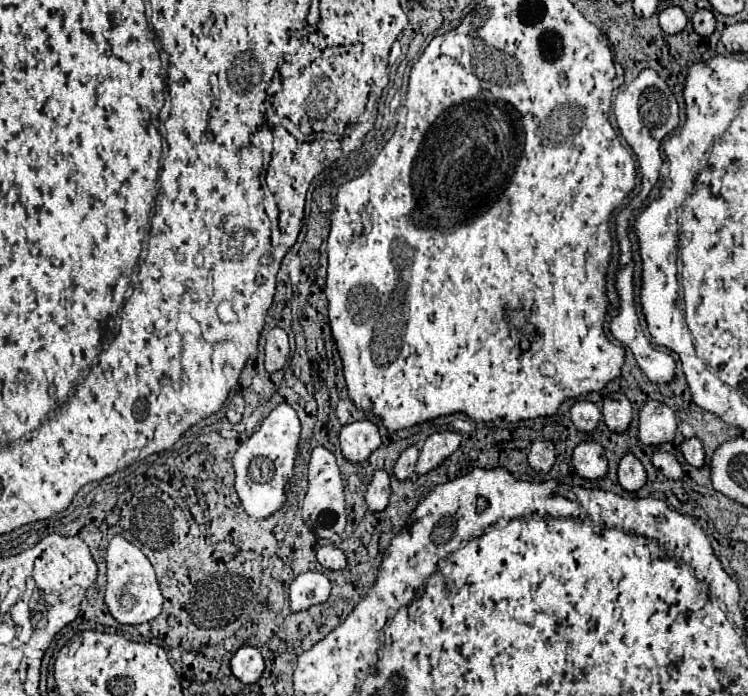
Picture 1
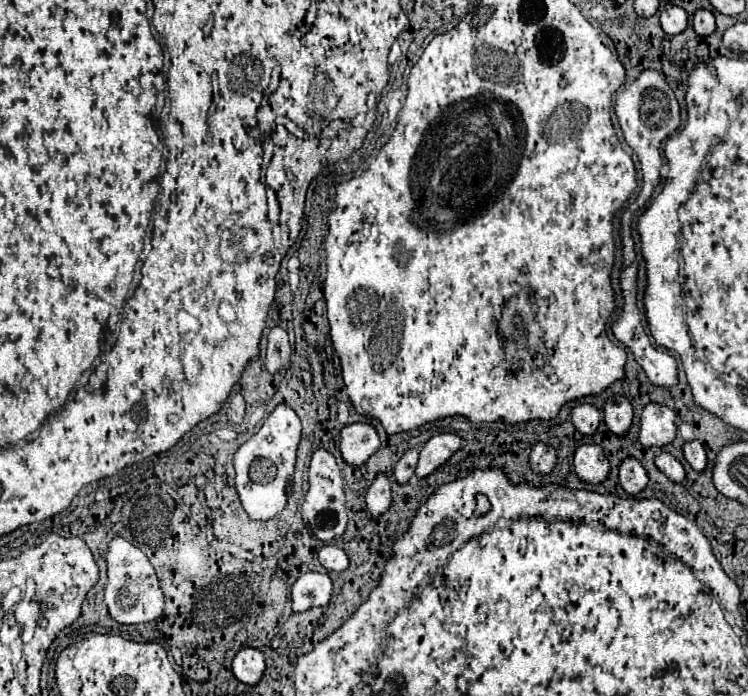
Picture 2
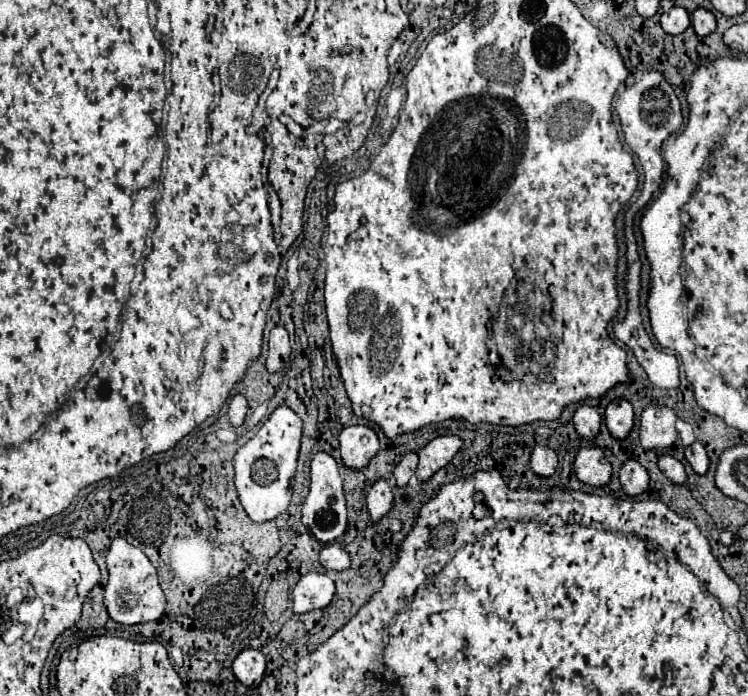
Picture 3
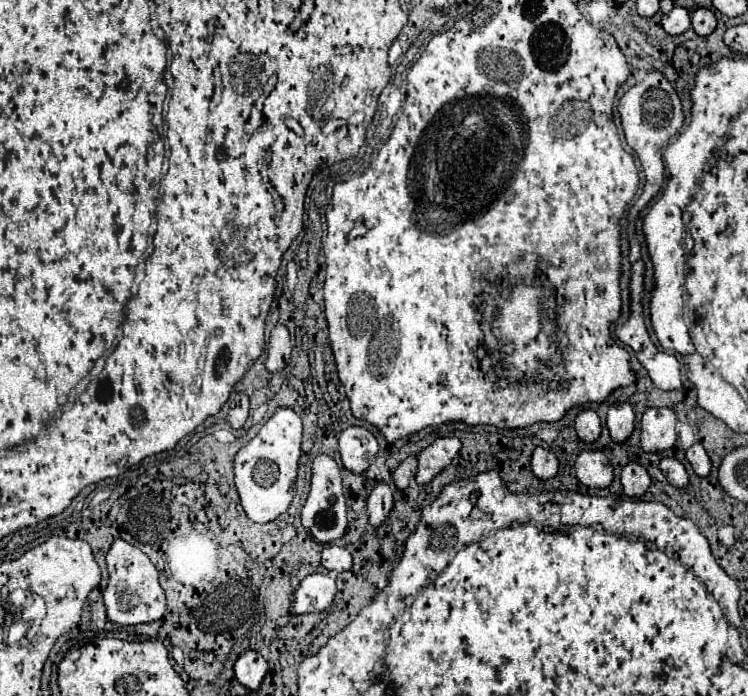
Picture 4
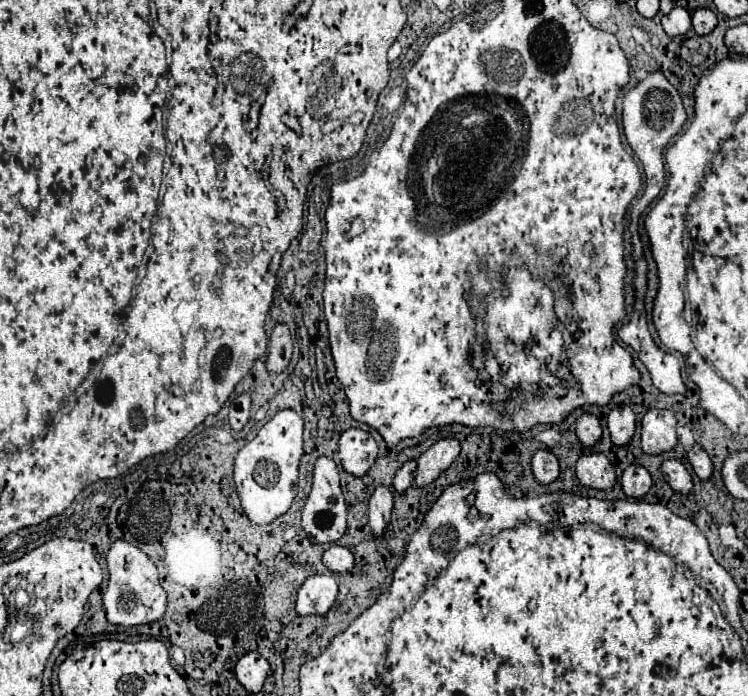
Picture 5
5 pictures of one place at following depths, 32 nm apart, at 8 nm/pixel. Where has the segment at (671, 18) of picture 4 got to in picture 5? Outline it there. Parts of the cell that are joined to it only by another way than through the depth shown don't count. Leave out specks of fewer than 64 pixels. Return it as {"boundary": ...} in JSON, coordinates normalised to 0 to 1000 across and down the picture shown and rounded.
{"boundary":[[[901,9],[896,20],[888,20],[885,23],[885,37],[888,37],[888,46],[896,49],[896,52],[909,52],[914,46],[922,43],[922,17],[917,11],[909,11],[909,9]]]}

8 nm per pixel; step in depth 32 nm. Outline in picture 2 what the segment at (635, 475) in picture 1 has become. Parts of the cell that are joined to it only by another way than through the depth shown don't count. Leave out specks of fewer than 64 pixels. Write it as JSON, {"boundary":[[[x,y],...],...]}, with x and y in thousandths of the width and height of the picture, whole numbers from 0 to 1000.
{"boundary":[[[845,655],[834,658],[829,667],[829,698],[840,710],[853,710],[864,698],[864,693],[866,693],[866,684],[861,670]]]}

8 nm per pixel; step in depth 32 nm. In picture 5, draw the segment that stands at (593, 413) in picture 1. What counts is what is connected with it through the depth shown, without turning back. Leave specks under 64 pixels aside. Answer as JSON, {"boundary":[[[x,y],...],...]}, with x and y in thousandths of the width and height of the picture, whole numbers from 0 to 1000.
{"boundary":[[[778,595],[770,603],[770,626],[775,629],[775,635],[781,641],[794,641],[802,626],[805,626],[805,615],[802,615],[802,603],[794,595]]]}

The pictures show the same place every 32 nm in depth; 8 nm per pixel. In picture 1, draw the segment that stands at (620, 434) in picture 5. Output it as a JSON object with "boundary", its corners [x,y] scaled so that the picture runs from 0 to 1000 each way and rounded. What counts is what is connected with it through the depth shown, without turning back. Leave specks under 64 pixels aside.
{"boundary":[[[818,563],[805,575],[807,606],[821,621],[834,621],[845,603],[845,580],[834,563]]]}

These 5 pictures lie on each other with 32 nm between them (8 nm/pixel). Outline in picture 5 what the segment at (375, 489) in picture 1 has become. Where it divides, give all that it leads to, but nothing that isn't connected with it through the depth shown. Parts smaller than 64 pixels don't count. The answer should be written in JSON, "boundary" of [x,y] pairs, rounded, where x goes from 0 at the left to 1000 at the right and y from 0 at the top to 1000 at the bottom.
{"boundary":[[[505,698],[492,724],[492,753],[500,761],[500,770],[511,770],[516,753],[521,750],[524,733],[524,704],[519,698]]]}

